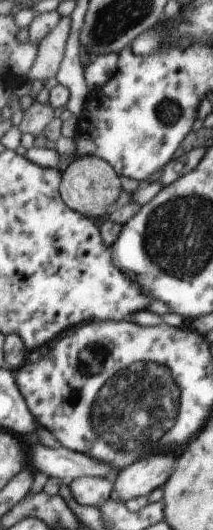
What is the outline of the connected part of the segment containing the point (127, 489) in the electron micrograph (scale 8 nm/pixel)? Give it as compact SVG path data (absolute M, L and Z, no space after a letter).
M156 453L119 470L116 478L116 499L127 502L132 498L149 496L163 486L175 468L177 453Z

